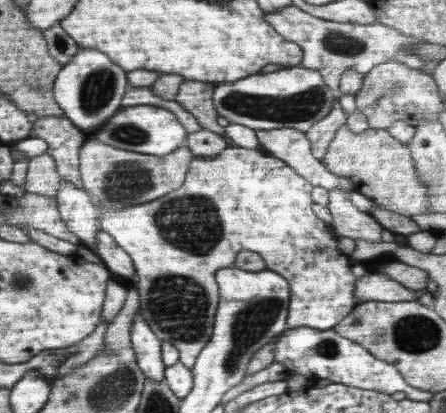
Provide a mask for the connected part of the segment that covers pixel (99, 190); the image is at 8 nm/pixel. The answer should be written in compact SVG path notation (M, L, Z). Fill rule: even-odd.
M87 140L79 153L80 181L97 208L121 211L131 205L149 203L181 187L194 157L186 146L165 156L124 151L96 140Z

